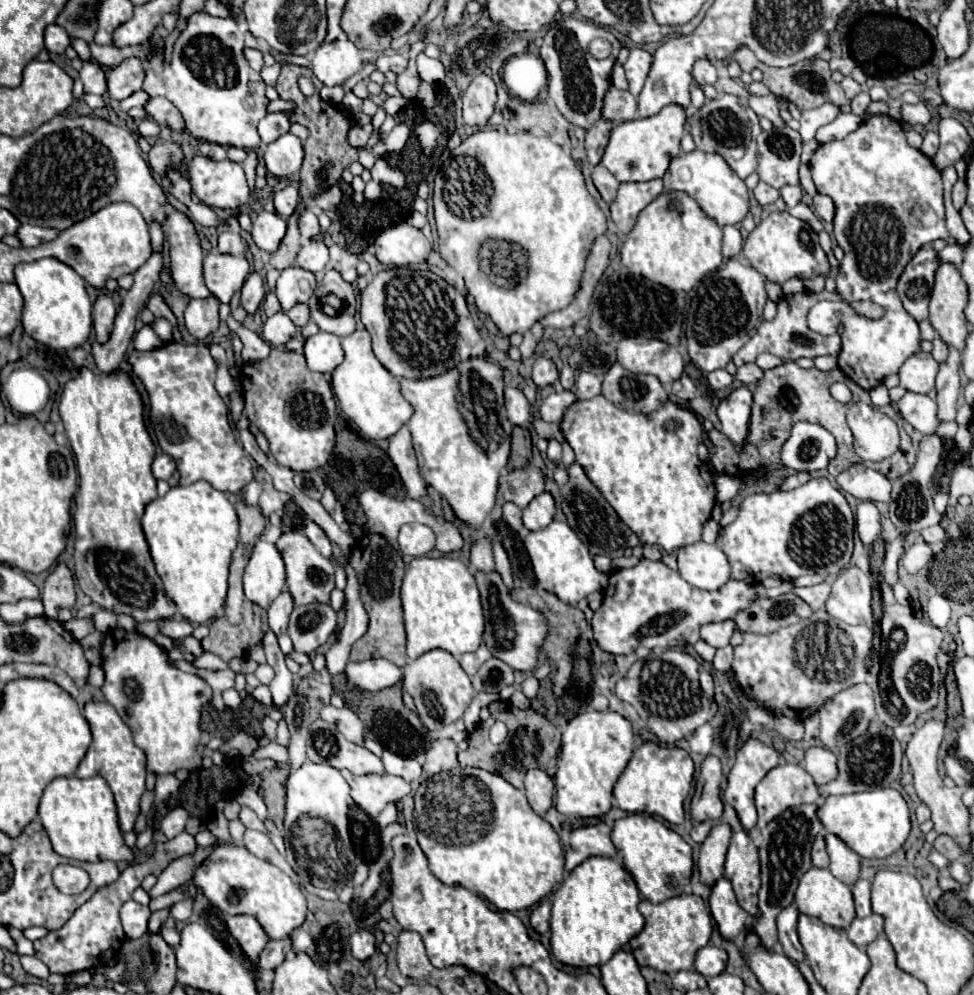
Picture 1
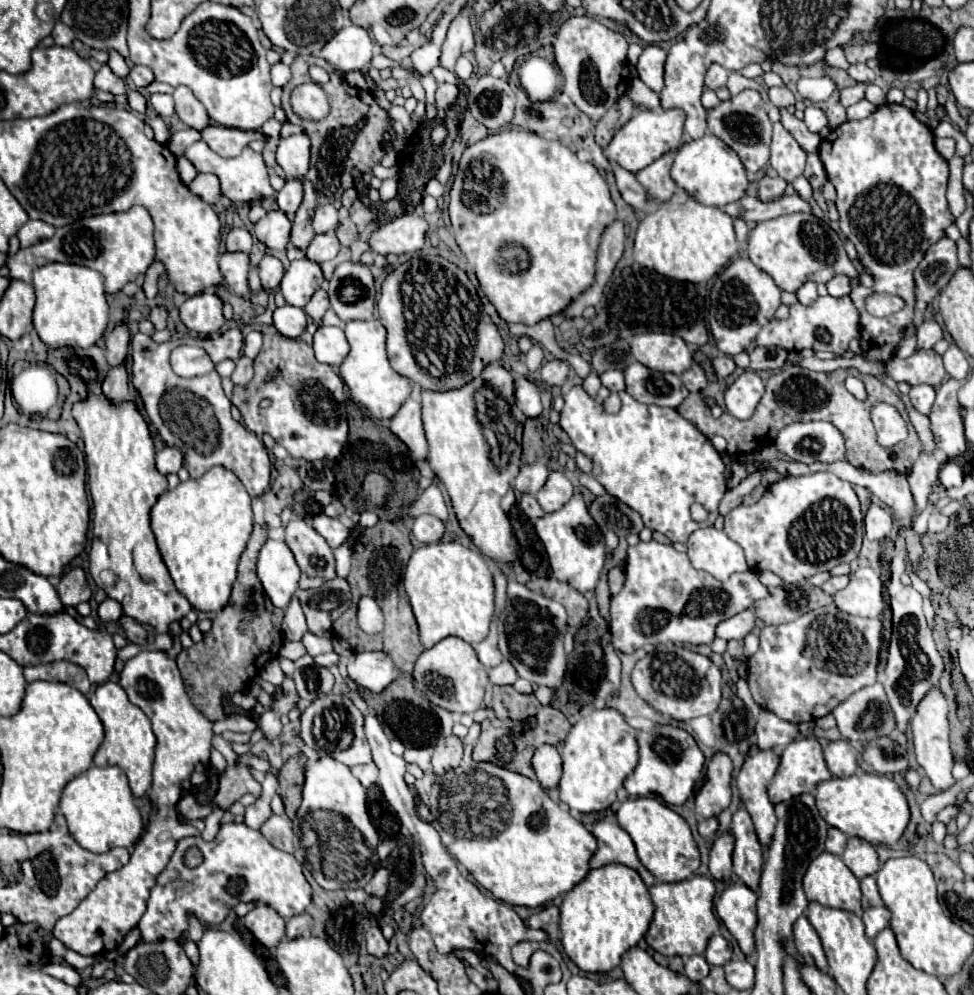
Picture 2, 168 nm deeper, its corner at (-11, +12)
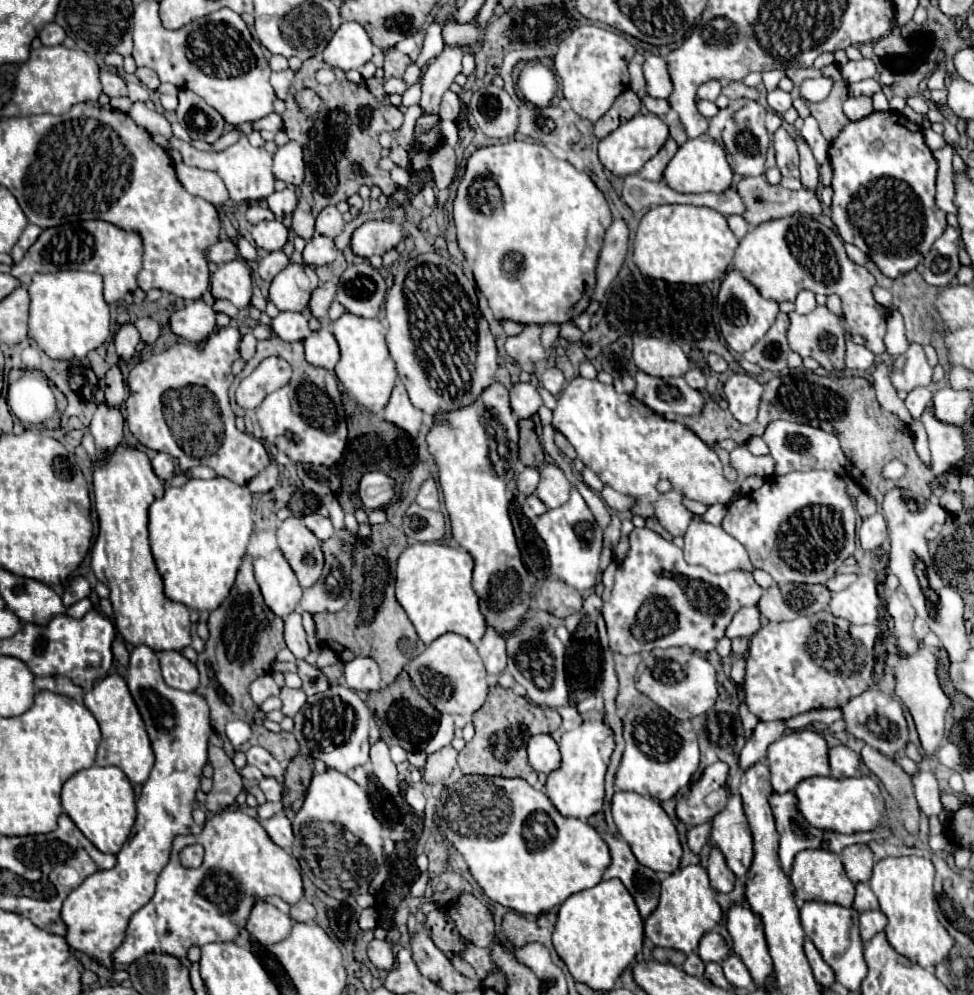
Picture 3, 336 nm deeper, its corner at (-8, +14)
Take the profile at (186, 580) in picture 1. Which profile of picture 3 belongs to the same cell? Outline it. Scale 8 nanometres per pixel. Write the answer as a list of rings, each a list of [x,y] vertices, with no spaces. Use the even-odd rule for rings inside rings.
[[[193,478],[179,488],[165,490],[165,496],[155,500],[149,508],[149,542],[157,572],[163,580],[165,596],[173,602],[197,608],[197,612],[213,612],[229,594],[237,570],[243,562],[249,538],[253,532],[251,520],[251,492],[247,486],[239,486],[227,478],[199,480]]]

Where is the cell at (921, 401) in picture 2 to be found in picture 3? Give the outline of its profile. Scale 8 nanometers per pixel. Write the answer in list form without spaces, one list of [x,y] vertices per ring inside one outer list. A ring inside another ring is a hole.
[[[915,388],[915,390],[911,390],[911,392],[907,394],[905,406],[907,406],[907,410],[911,412],[911,416],[917,420],[917,418],[923,414],[923,410],[929,408],[931,400],[933,400],[933,392],[931,392],[929,388]]]

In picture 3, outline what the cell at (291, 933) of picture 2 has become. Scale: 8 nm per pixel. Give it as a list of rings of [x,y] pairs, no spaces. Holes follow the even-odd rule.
[[[305,898],[303,900],[299,900],[297,904],[293,904],[291,906],[291,918],[293,918],[293,922],[313,922],[313,918],[315,918],[315,908],[313,908],[313,904],[311,902],[307,902]]]

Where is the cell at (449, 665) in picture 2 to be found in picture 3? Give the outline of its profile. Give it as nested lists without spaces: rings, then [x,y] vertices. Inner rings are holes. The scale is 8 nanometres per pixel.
[[[443,634],[433,640],[417,658],[407,664],[407,674],[413,684],[439,712],[445,714],[473,714],[487,698],[487,672],[477,648],[459,634]]]

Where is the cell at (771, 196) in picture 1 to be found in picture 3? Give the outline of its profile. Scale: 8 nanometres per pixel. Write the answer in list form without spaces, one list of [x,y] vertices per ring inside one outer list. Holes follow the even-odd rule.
[[[765,176],[743,178],[737,184],[737,192],[745,202],[745,222],[749,226],[759,226],[767,220],[777,220],[791,214],[821,215],[823,208],[817,194],[811,190],[785,190],[783,186],[773,186]],[[763,186],[767,192],[763,192]]]

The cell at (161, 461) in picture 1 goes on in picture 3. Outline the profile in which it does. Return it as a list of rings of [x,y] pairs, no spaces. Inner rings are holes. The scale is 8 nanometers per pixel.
[[[159,452],[153,460],[151,460],[151,466],[153,466],[153,472],[161,478],[161,480],[171,480],[173,478],[173,470],[175,470],[175,464],[173,464],[173,458],[165,452]]]

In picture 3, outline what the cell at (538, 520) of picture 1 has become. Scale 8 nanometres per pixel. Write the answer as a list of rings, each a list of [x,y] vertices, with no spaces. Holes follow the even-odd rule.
[[[545,464],[541,468],[541,482],[537,488],[537,496],[547,508],[563,506],[569,500],[571,484],[567,482],[563,470],[555,464]]]

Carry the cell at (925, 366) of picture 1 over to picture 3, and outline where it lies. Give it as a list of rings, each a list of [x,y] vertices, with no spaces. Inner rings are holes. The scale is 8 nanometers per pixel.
[[[911,344],[909,350],[895,358],[891,368],[891,384],[895,390],[911,392],[919,386],[931,384],[933,368],[927,364],[925,352],[919,344]]]

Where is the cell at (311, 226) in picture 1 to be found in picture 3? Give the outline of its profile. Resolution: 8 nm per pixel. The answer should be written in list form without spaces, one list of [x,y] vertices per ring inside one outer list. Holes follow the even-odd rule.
[[[327,206],[327,208],[323,208],[321,214],[317,216],[317,226],[315,226],[315,230],[317,230],[319,234],[323,234],[323,236],[335,238],[335,236],[339,236],[339,234],[343,232],[343,226],[345,226],[345,222],[343,222],[341,212],[339,212],[335,206]]]

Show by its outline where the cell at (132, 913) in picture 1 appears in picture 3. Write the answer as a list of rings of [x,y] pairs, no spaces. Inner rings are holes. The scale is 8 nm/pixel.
[[[223,810],[205,822],[199,836],[175,838],[171,860],[157,878],[157,890],[149,904],[133,914],[127,928],[127,938],[115,952],[115,962],[131,964],[145,954],[169,954],[183,960],[191,946],[203,946],[209,942],[233,942],[239,936],[239,930],[245,926],[255,902],[271,894],[281,896],[289,904],[295,904],[303,898],[303,882],[297,860],[271,840],[255,818],[243,814],[241,810]],[[195,842],[205,848],[203,864],[199,868],[185,868],[179,862],[179,852]]]

